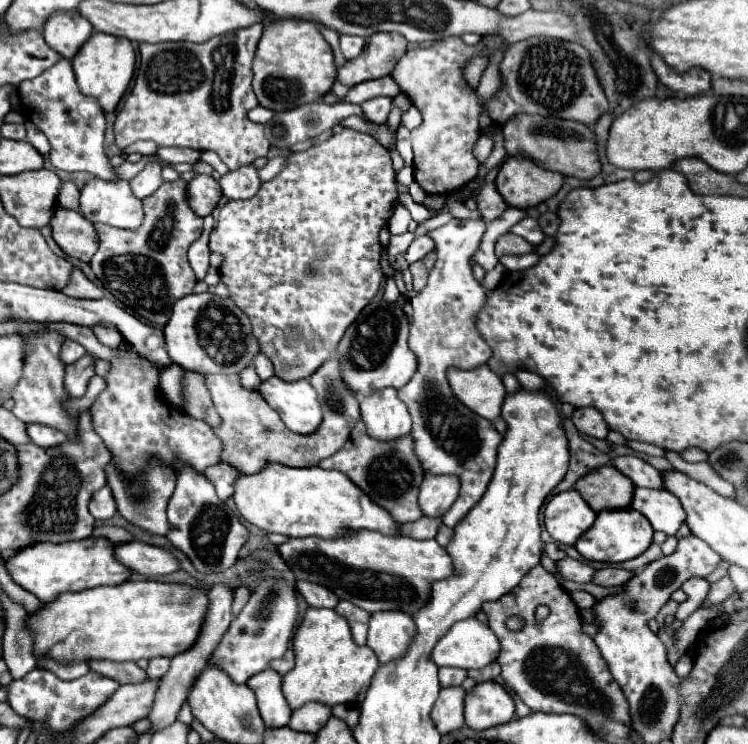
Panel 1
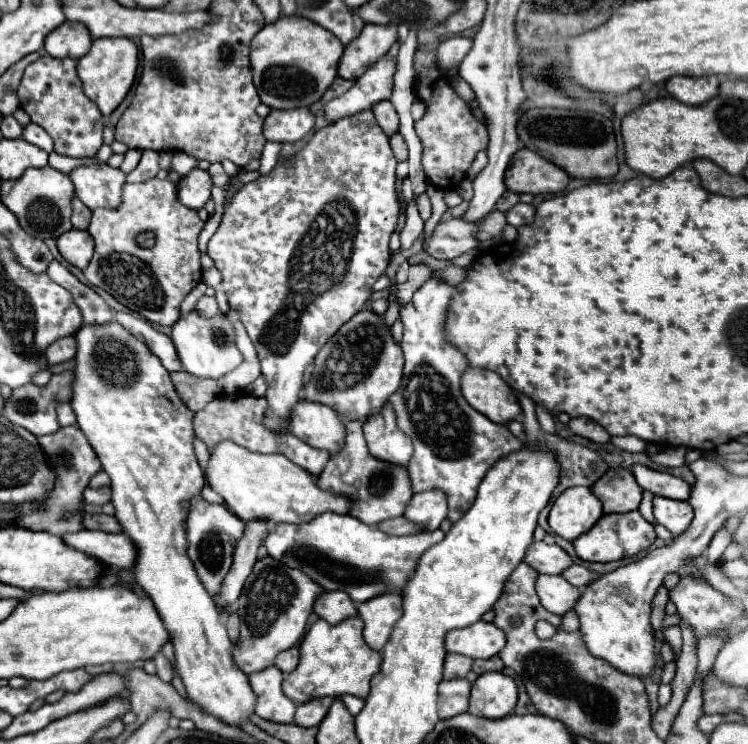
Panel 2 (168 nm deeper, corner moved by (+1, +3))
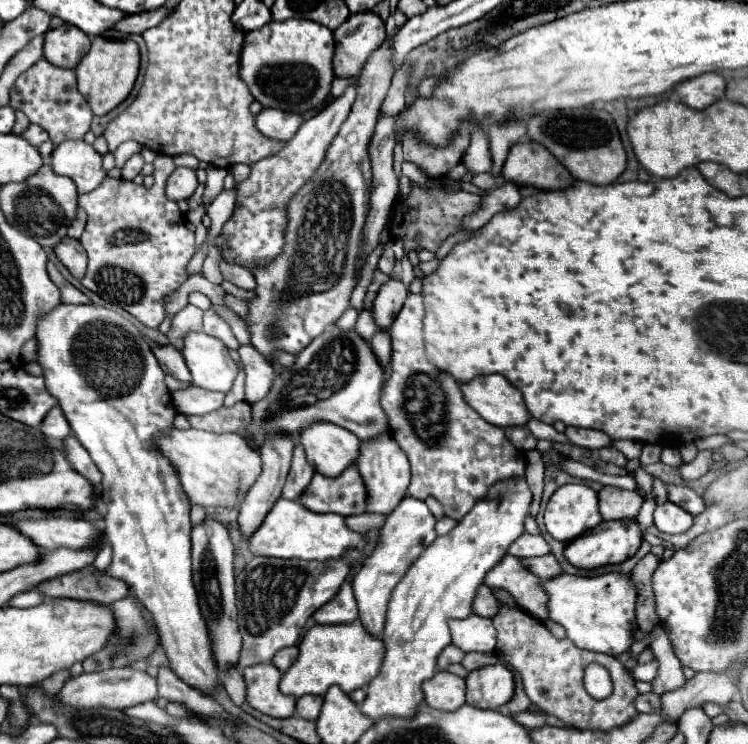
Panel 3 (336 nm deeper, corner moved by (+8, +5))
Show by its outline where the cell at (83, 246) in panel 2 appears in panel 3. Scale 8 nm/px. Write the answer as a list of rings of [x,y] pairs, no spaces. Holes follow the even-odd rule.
[[[64,238],[56,248],[54,248],[58,260],[68,268],[68,272],[76,278],[82,280],[86,274],[86,266],[88,266],[88,258],[86,252],[82,248],[82,244],[74,238]]]

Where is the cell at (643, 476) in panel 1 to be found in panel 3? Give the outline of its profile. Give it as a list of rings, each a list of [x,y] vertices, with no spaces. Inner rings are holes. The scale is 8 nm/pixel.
[[[668,486],[668,492],[670,492],[670,502],[678,504],[680,508],[684,508],[686,512],[690,514],[702,514],[704,508],[706,508],[706,502],[690,488],[686,486]]]

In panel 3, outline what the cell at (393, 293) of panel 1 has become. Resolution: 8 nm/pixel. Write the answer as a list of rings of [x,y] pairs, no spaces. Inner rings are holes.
[[[364,310],[364,312],[358,316],[358,322],[356,322],[354,330],[356,330],[366,342],[370,342],[370,338],[372,338],[374,332],[378,330],[376,324],[374,324],[374,320],[372,320],[372,312],[370,312],[370,310]]]

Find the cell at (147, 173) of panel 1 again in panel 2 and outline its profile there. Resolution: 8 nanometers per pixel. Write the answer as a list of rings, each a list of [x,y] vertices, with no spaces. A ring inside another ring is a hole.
[[[145,150],[137,168],[131,174],[127,174],[127,182],[131,182],[131,184],[147,182],[147,180],[155,178],[157,172],[159,172],[159,152]]]

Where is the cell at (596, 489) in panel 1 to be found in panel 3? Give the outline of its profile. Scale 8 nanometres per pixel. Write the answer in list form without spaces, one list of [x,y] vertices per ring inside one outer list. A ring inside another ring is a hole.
[[[604,486],[598,498],[600,498],[600,514],[604,520],[622,520],[622,518],[636,520],[640,506],[644,502],[634,490],[622,490],[614,486]]]

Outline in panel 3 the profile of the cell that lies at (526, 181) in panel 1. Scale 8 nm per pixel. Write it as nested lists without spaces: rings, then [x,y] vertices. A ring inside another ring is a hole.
[[[518,142],[510,148],[502,168],[502,178],[514,184],[536,186],[538,190],[566,190],[574,184],[572,174],[538,142]]]

